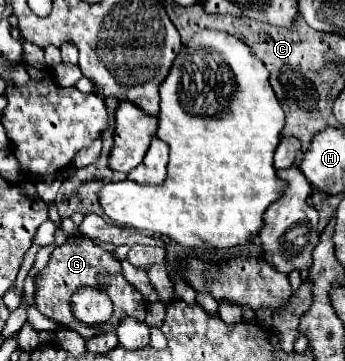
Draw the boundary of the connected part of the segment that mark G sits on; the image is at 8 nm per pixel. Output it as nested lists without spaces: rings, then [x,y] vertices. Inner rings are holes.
[[[71,236],[63,246],[57,246],[53,250],[49,264],[37,276],[35,304],[37,304],[39,312],[43,312],[47,318],[55,320],[57,324],[61,324],[69,330],[77,330],[85,340],[89,340],[97,334],[103,334],[103,332],[115,332],[115,328],[119,326],[119,322],[125,316],[131,316],[135,320],[145,320],[145,314],[147,314],[147,300],[133,286],[129,286],[129,282],[123,278],[121,262],[113,254],[109,254],[107,250],[93,244],[91,240],[85,240],[85,238],[79,238],[79,236]],[[81,286],[99,288],[111,298],[113,316],[107,324],[83,326],[79,320],[73,318],[73,314],[71,314],[71,296]]]

